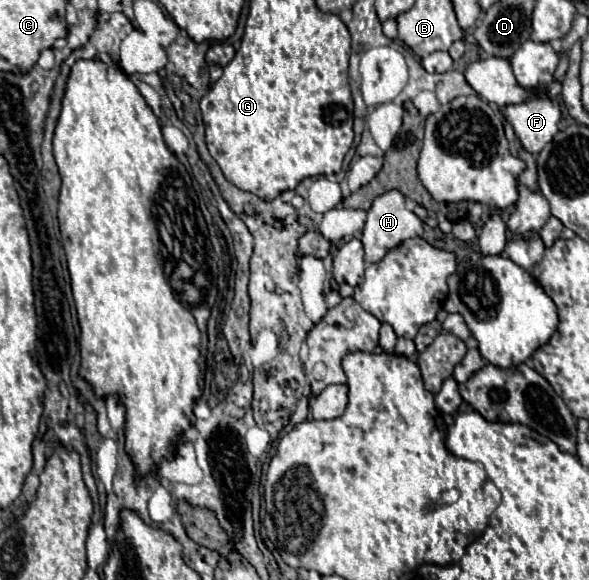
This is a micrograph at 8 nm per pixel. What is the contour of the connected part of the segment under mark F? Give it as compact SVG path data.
M534 93L524 103L506 105L506 117L512 123L524 149L538 155L538 151L542 151L542 147L558 133L562 109L556 99L540 97L540 93Z

